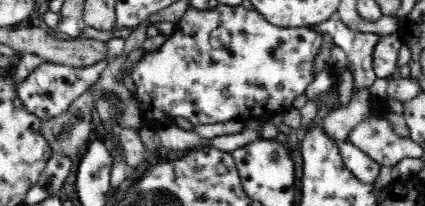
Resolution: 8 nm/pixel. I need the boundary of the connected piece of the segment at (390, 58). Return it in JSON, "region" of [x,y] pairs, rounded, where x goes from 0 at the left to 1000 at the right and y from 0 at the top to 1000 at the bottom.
{"region":[[[932,155],[896,180],[878,243],[878,340],[892,379],[920,379],[932,364],[939,325],[934,316],[934,262],[939,233],[951,214],[941,160]]]}

